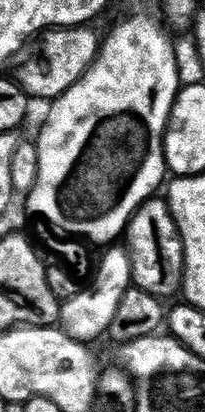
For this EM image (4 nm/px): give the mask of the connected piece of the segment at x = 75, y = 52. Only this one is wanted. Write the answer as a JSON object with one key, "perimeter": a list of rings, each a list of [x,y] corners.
{"perimeter":[[[55,27],[49,30],[41,41],[42,50],[38,57],[23,63],[22,70],[16,74],[16,80],[31,98],[43,97],[46,103],[50,103],[63,97],[94,66],[100,56],[100,37],[98,39],[90,27],[78,27],[73,31],[66,27]]]}

